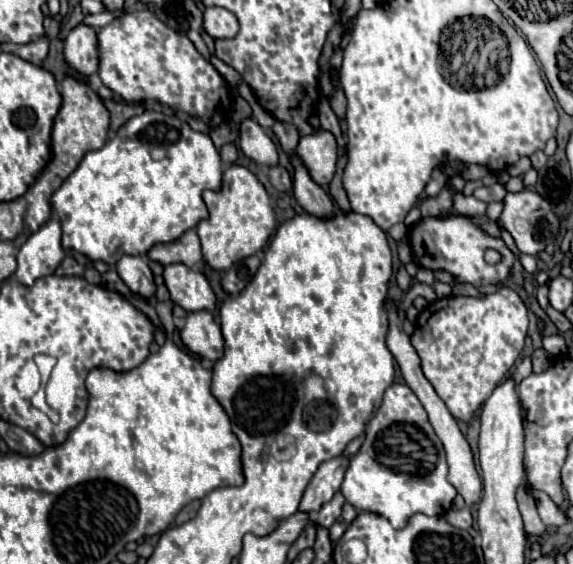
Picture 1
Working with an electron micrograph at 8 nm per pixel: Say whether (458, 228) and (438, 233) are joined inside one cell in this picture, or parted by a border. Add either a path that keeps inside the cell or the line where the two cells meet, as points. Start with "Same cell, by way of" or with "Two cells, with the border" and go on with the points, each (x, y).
Same cell, by way of (448, 229)

